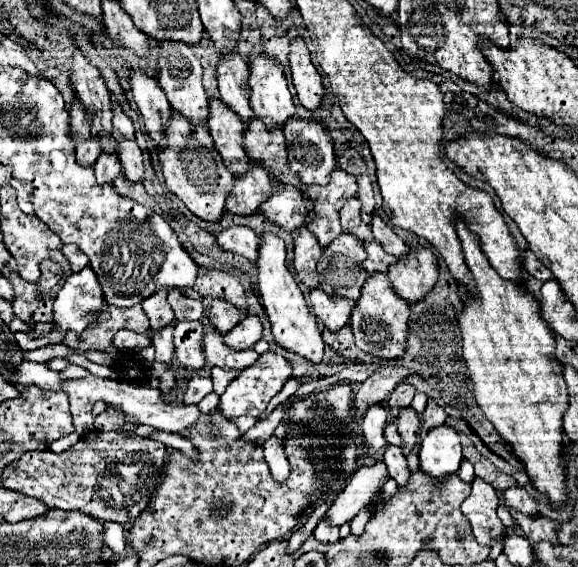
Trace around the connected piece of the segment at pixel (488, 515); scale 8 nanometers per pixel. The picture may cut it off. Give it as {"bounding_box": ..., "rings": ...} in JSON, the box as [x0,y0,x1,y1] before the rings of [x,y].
{"bounding_box":[462,477,504,547],"rings":[[[474,477],[470,485],[472,493],[462,503],[462,513],[468,517],[476,541],[492,547],[492,539],[504,537],[504,525],[496,515],[498,495],[494,487],[480,477]]]}

